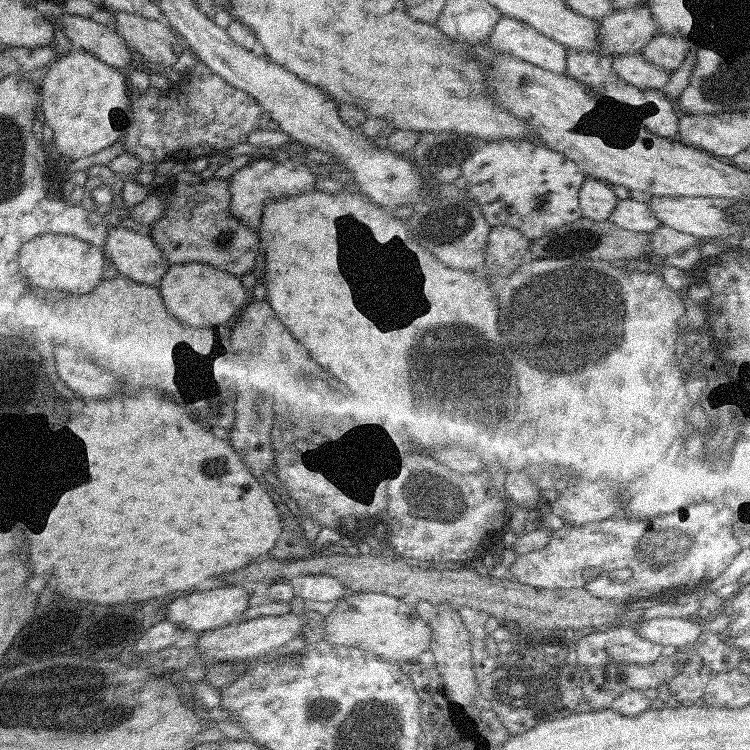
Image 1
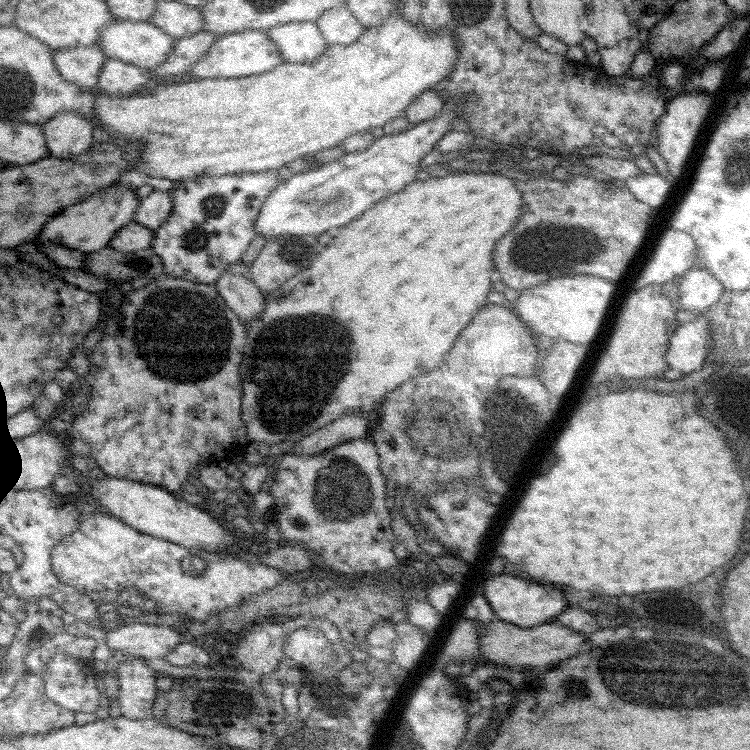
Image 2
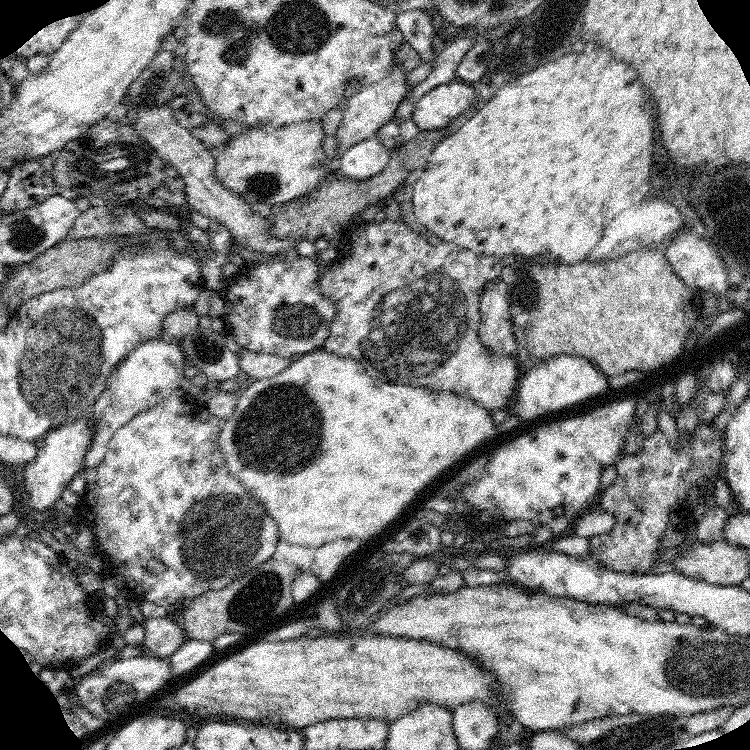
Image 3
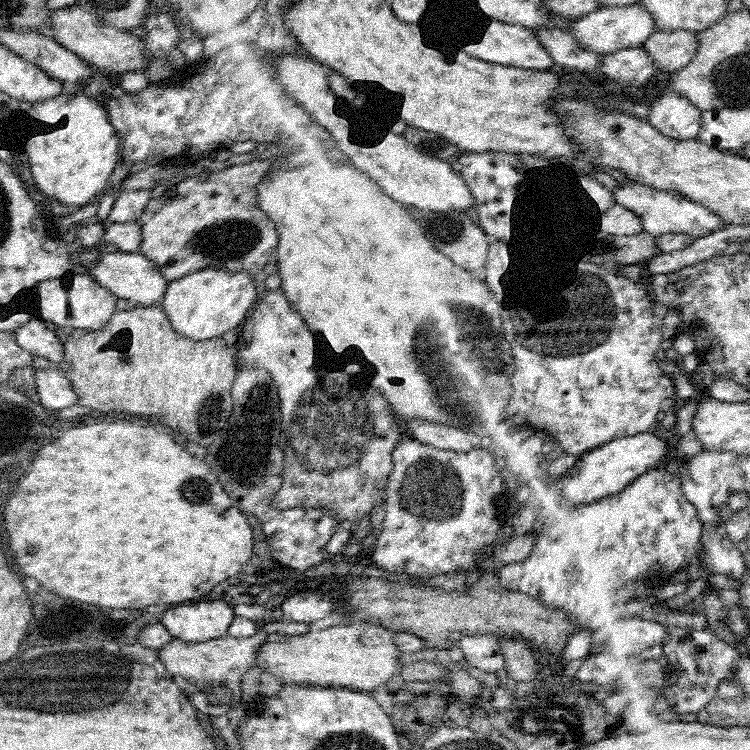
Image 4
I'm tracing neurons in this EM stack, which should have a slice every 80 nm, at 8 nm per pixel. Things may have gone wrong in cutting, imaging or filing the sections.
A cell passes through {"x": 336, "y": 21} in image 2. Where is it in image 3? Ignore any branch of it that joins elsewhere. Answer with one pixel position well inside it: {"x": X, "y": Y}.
{"x": 473, "y": 725}

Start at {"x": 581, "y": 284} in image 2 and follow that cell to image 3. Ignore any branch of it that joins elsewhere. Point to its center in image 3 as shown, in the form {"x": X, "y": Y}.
{"x": 561, "y": 394}

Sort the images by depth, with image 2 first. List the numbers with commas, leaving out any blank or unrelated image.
2, 4, 1, 3

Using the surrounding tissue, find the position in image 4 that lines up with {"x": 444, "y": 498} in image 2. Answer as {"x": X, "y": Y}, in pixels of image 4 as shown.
{"x": 328, "y": 502}

